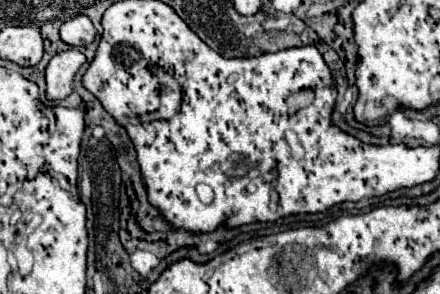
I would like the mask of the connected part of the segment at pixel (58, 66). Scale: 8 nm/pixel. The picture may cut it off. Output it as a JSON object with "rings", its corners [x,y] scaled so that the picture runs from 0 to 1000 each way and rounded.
{"rings":[[[157,167],[143,180],[130,180],[107,235],[102,235],[102,269],[107,269],[107,337],[130,344],[148,337],[161,316],[166,262],[180,241],[180,228],[193,214],[193,187],[175,167]]]}

